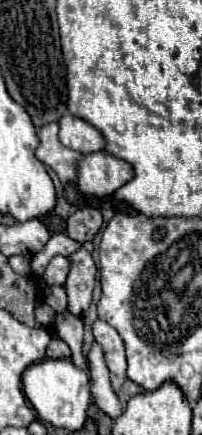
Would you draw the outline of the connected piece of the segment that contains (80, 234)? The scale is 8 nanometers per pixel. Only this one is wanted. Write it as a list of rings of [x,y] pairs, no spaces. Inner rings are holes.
[[[85,206],[67,218],[67,234],[83,244],[87,240],[93,240],[93,236],[99,232],[101,224],[103,224],[101,212],[97,208]]]

